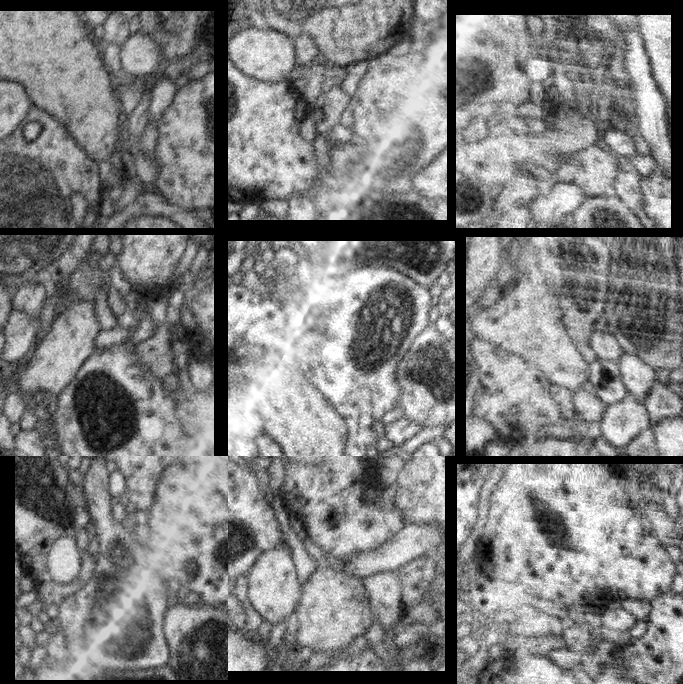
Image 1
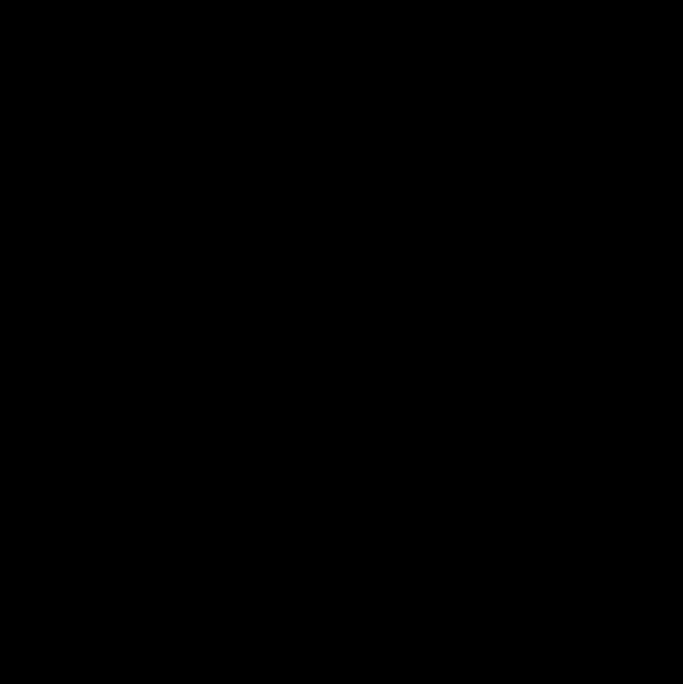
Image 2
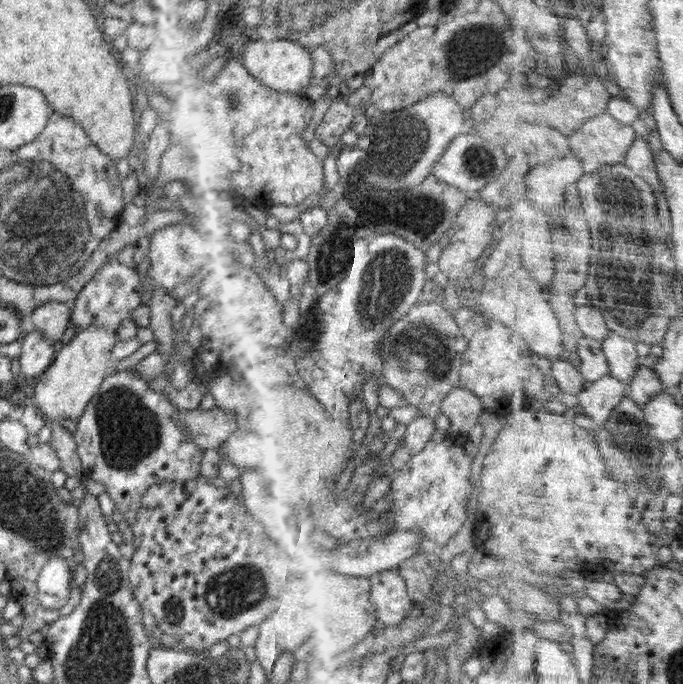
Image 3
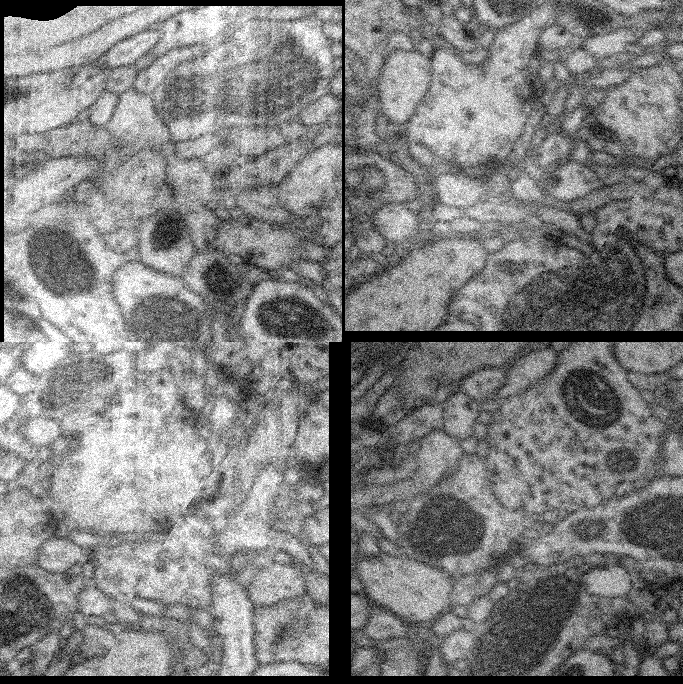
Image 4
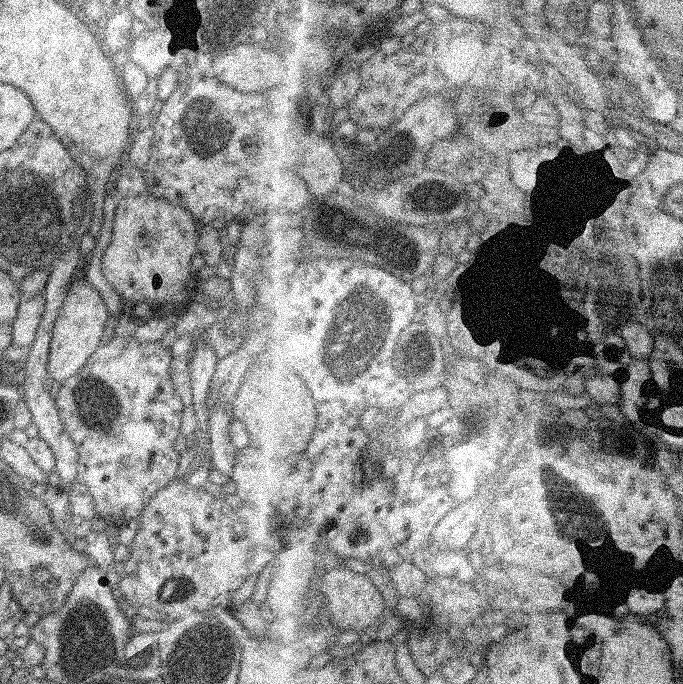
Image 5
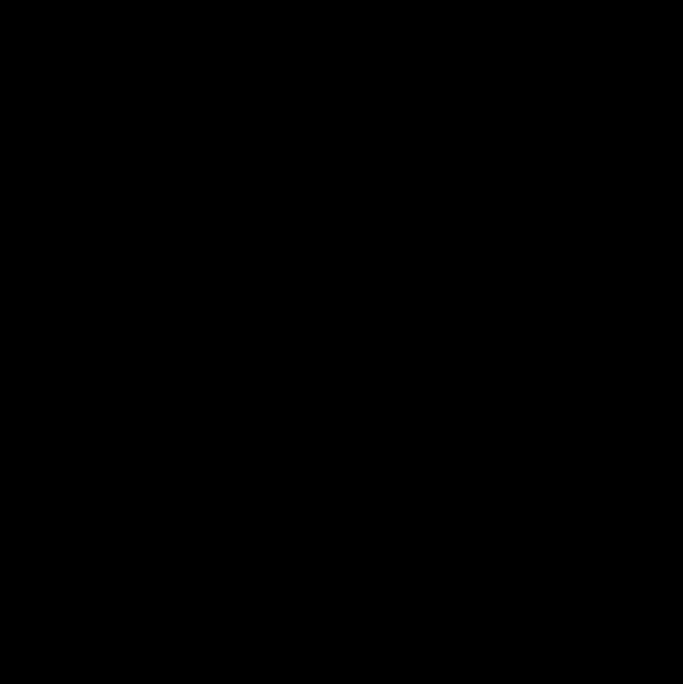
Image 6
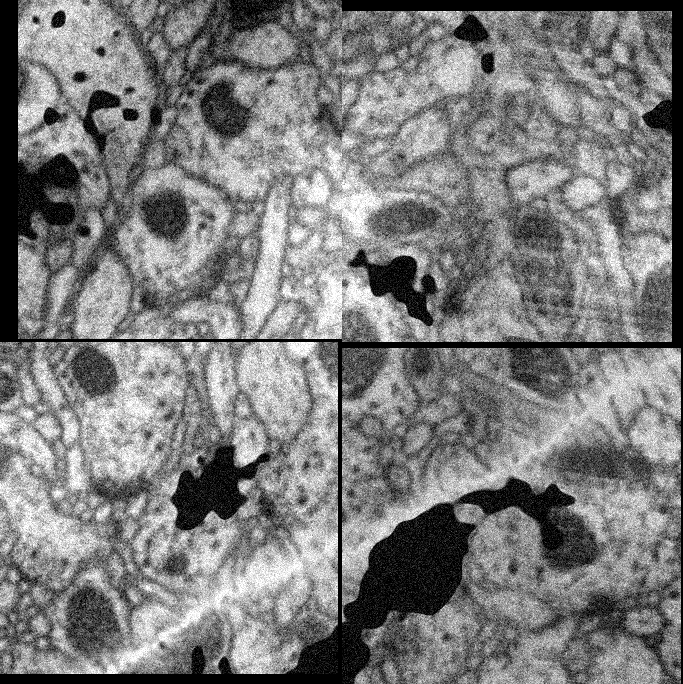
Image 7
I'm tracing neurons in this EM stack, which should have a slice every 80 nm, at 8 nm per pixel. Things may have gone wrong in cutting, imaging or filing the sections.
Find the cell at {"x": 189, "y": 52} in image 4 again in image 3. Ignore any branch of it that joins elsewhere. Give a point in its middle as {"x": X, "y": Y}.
{"x": 642, "y": 158}

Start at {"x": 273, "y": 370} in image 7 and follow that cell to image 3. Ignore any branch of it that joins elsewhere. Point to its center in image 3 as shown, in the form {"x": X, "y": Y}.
{"x": 310, "y": 468}

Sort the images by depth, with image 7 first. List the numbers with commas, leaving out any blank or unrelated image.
7, 5, 1, 3, 4

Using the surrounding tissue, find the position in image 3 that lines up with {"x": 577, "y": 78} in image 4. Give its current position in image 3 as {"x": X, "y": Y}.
{"x": 272, "y": 241}

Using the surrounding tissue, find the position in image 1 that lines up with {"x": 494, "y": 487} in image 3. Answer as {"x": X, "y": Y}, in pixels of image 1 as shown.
{"x": 500, "y": 513}

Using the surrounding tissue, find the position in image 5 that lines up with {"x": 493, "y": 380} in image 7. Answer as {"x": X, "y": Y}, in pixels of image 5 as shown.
{"x": 490, "y": 368}

